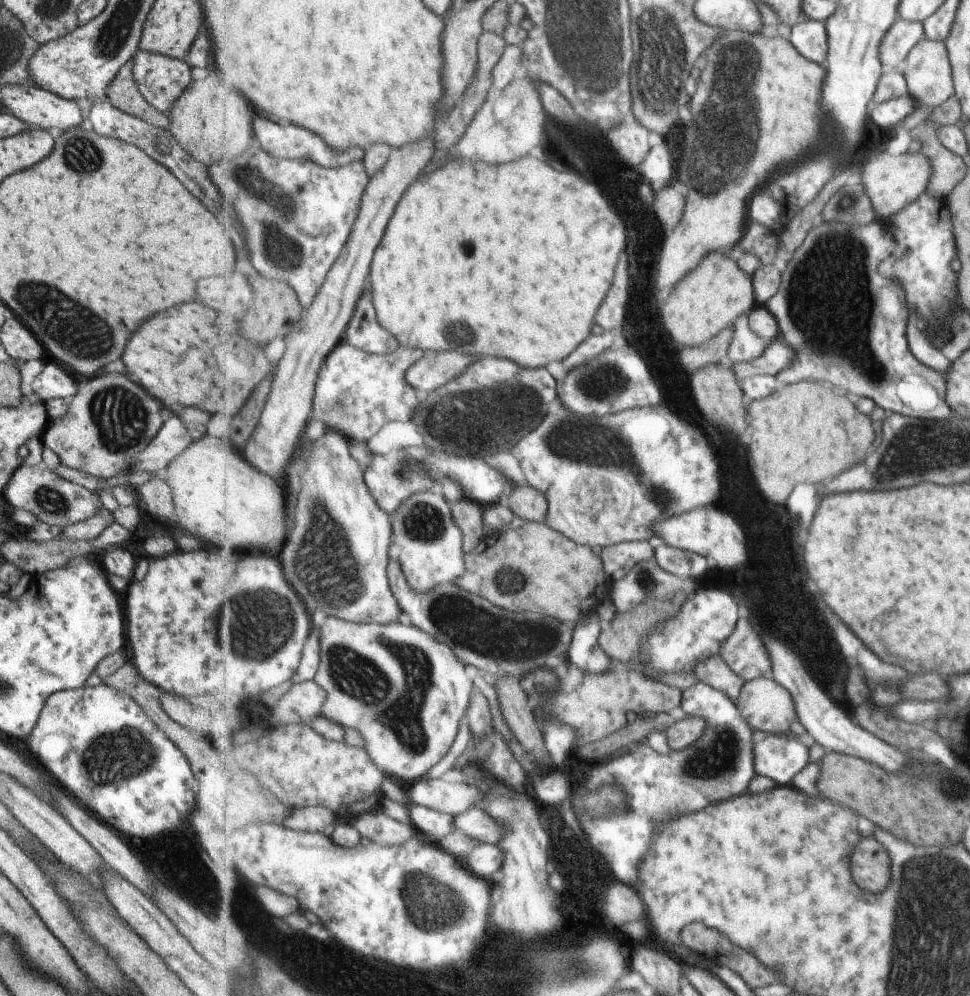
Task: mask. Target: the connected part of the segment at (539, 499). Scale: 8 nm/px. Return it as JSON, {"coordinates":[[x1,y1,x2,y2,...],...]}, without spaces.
{"coordinates":[[529,483,513,488,505,502,526,522,545,521,548,515,548,500,545,493]]}

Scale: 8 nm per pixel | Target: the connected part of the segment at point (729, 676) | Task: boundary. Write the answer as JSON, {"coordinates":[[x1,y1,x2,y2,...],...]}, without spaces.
{"coordinates":[[721,655,709,657,705,664,698,665,696,676,701,683,724,692,732,701,735,701,735,704,737,704,742,688,746,683,736,672,731,670]]}

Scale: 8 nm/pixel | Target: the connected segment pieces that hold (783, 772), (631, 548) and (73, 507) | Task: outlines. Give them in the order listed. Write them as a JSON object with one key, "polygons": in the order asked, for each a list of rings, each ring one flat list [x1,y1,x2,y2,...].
{"polygons":[[[771,736,758,739,755,744,756,771,758,775,771,777,779,786,791,784,795,774,799,774,809,764,808,743,792,740,790,737]],[[627,541,605,547,599,553,604,560,604,569,612,580,625,578,639,562,656,556,656,548,648,541]],[[45,464,41,466,41,469,19,465,4,486,3,496,9,506,31,512,33,516,39,518,40,522,45,522,49,526,53,524,69,526,69,524,85,520,103,507,95,492,57,477]]]}

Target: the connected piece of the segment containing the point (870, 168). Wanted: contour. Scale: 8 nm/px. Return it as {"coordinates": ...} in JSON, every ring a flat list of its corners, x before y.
{"coordinates":[[881,151,863,166,860,174,861,183,866,186,879,220,885,218,885,221,888,221,896,212,925,192,927,184,931,182,932,164,928,157,919,151,913,153,905,151,896,156]]}

